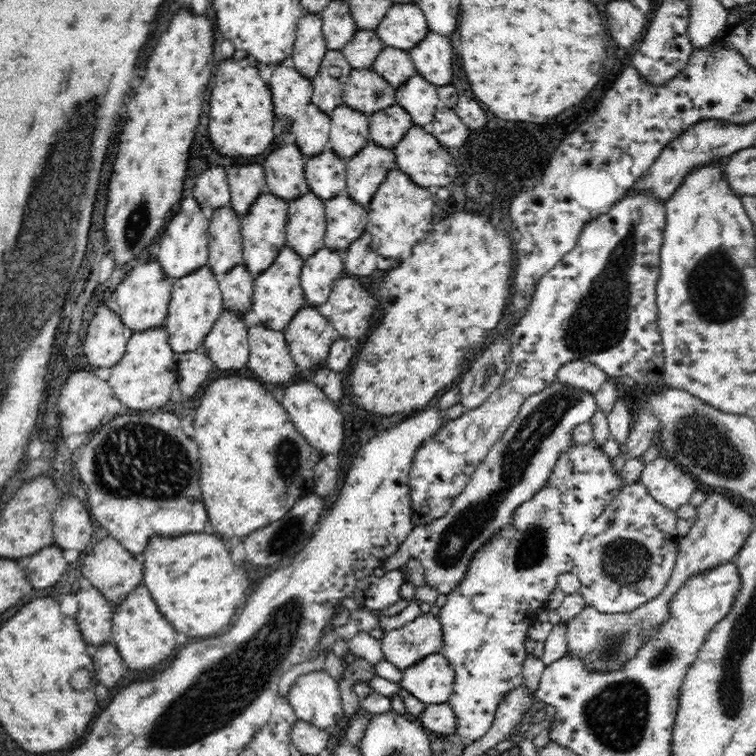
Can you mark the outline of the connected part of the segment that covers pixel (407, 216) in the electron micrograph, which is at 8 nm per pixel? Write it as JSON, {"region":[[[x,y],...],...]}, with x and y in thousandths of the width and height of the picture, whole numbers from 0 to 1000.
{"region":[[[516,224],[500,251],[485,270],[488,294],[484,304],[492,311],[492,327],[508,341],[534,341],[548,323],[561,317],[574,294],[575,253],[554,246],[532,224]]]}

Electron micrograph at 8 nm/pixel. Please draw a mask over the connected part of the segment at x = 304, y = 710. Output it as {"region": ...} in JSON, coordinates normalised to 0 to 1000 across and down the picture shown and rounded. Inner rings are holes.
{"region":[[[430,888],[394,894],[380,926],[397,952],[425,964],[438,962],[455,947],[455,929],[446,899]]]}

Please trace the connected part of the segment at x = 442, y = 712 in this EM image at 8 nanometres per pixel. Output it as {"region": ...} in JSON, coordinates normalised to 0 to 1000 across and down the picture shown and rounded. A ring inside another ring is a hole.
{"region":[[[591,930],[569,931],[562,934],[561,939],[556,942],[556,947],[549,950],[549,955],[563,970],[566,980],[569,981],[569,992],[581,997],[585,995],[587,987],[585,987],[585,980],[578,972],[589,972],[599,967],[602,962],[602,944],[601,940],[598,940],[598,935]]]}

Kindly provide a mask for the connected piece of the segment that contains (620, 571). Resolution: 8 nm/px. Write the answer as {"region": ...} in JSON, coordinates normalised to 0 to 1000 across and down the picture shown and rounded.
{"region":[[[847,636],[825,642],[794,680],[794,685],[779,696],[766,721],[758,757],[769,770],[765,783],[770,787],[775,803],[787,804],[796,812],[827,811],[841,807],[869,790],[889,762],[901,710],[892,675],[870,667]]]}

